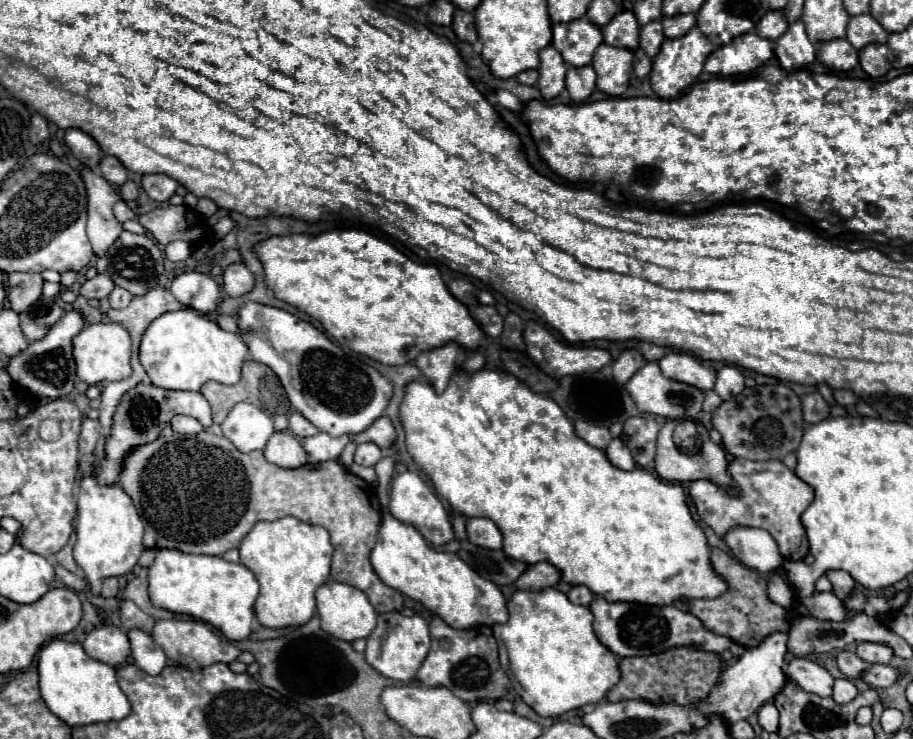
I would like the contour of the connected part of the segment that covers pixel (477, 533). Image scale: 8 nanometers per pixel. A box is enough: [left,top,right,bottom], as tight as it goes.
[466,518,502,550]

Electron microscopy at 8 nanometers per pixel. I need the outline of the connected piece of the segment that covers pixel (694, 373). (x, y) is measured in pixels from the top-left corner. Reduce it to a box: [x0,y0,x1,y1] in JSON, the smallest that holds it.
[658,352,716,390]

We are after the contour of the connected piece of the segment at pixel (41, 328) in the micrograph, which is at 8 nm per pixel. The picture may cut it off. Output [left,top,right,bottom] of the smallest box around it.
[20,300,64,342]

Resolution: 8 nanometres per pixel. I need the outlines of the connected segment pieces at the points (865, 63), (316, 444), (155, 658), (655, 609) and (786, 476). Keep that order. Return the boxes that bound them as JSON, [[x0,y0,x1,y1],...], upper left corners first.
[[860,44,890,78],[304,432,350,464],[128,628,166,674],[590,596,732,656],[690,458,814,560]]

